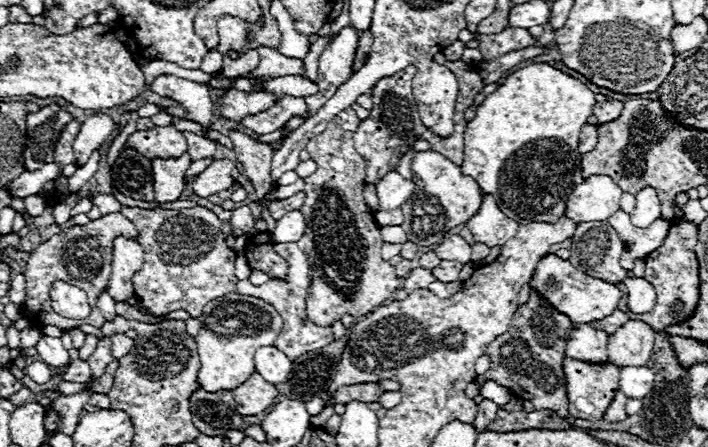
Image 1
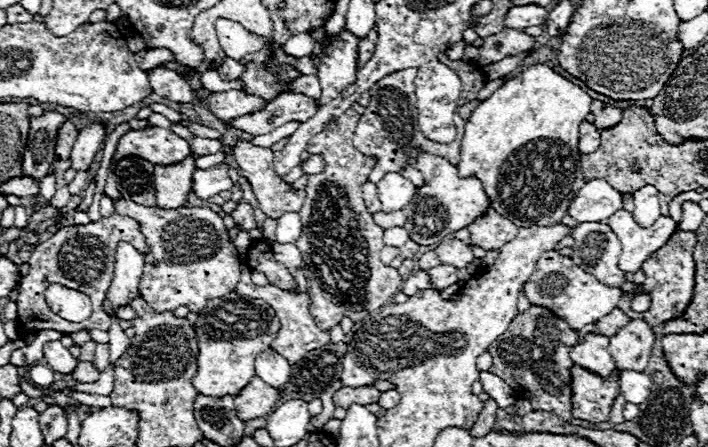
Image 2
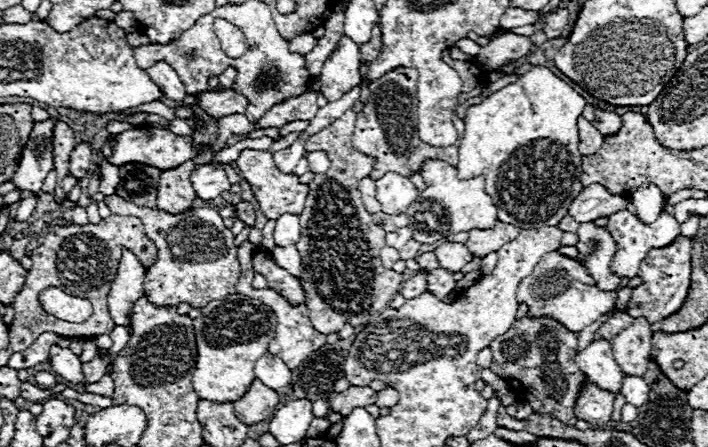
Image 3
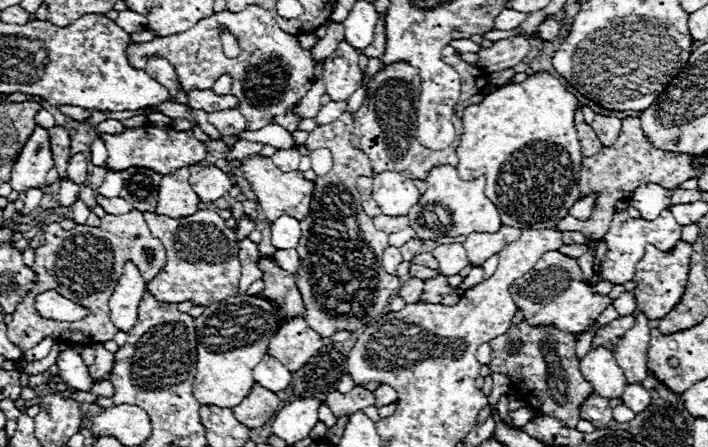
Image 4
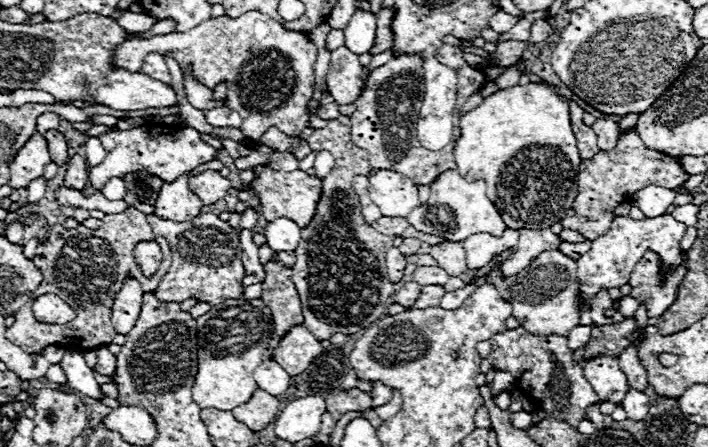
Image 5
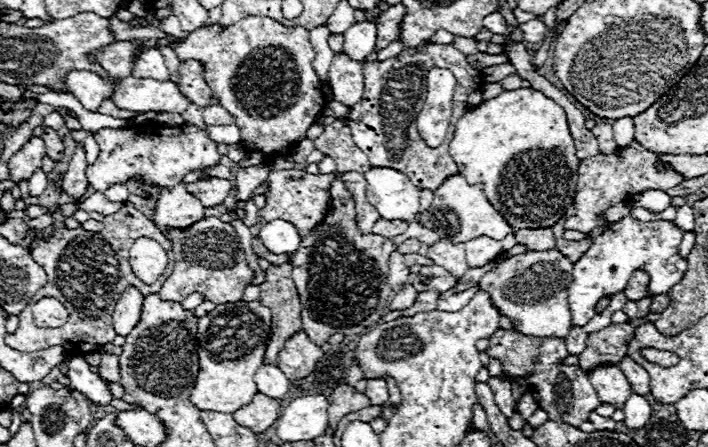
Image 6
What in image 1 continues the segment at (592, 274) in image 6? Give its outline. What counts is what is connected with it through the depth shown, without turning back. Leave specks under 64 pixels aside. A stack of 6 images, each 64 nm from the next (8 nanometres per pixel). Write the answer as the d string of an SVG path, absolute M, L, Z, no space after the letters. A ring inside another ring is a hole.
M622 210L612 214L612 218L608 218L608 222L616 230L620 240L628 246L620 258L620 266L624 270L632 270L634 262L638 258L644 260L644 258L648 258L648 254L652 254L656 248L660 248L668 236L670 226L672 226L672 220L658 218L652 226L638 228L630 222L630 216Z

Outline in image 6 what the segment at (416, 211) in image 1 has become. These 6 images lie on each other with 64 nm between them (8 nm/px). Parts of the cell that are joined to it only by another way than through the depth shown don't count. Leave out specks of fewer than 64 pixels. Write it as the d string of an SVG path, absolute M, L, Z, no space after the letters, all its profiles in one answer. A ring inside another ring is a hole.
M460 174L448 178L448 182L444 182L444 186L440 186L440 190L434 192L434 202L430 206L428 212L418 214L416 218L422 226L434 230L440 238L450 240L452 244L460 244L460 242L468 242L472 238L478 236L488 236L494 240L502 240L508 234L514 234L514 228L508 226L508 222L496 212L496 208L488 202L488 198L484 196L484 190L480 184L468 184Z

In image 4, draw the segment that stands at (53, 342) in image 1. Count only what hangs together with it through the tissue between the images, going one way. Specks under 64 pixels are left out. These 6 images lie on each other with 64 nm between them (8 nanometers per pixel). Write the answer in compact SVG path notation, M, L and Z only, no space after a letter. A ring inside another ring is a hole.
M72 348L64 350L56 362L60 368L60 378L66 386L82 392L90 392L94 386L94 380L88 374L88 366L82 362L80 354L76 354Z

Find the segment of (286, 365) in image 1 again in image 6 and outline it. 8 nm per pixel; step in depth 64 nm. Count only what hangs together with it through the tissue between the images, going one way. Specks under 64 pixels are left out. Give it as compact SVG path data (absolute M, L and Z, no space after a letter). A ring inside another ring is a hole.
M268 364L260 366L254 382L260 394L266 394L268 398L274 398L274 400L284 398L284 394L290 388L290 380L284 376L284 372L278 370L278 366L268 366Z

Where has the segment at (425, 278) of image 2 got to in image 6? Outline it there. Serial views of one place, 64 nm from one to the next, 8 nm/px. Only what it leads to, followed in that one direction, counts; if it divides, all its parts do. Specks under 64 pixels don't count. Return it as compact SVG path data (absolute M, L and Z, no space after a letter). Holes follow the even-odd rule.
M406 284L406 286L392 298L392 302L388 304L388 310L406 310L408 306L412 306L412 302L416 302L416 296L418 296L418 292L414 290L414 286Z

